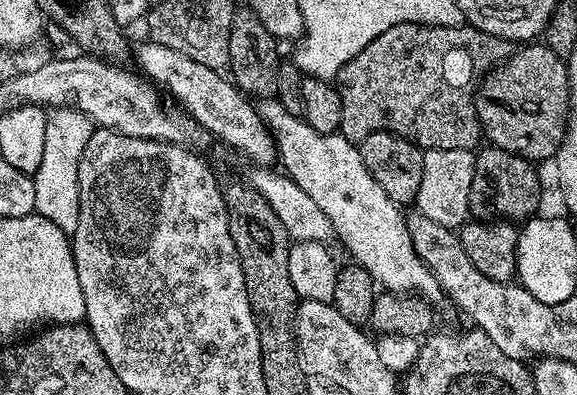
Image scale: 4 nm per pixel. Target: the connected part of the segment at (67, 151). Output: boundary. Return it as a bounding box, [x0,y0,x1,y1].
[32,106,95,236]

